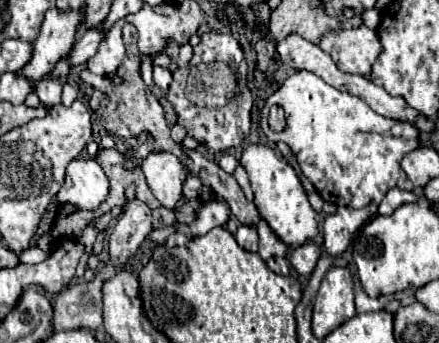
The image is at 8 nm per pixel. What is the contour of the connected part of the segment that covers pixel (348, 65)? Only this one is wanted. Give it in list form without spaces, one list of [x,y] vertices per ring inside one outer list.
[[[363,25],[357,29],[327,31],[321,37],[319,47],[333,57],[341,71],[357,75],[369,75],[375,59],[383,53],[377,31]]]

